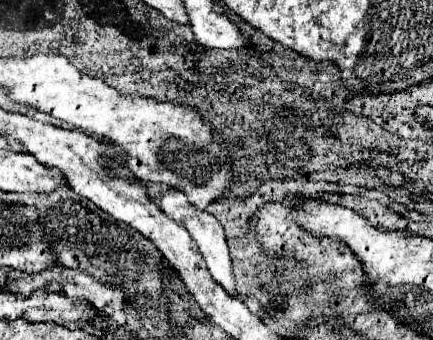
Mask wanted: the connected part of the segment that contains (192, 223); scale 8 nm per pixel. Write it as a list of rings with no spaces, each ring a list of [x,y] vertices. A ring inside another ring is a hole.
[[[168,190],[162,194],[162,200],[160,200],[160,208],[164,210],[166,216],[170,216],[172,220],[176,220],[178,224],[182,224],[188,234],[194,238],[194,242],[198,244],[206,264],[208,264],[208,272],[210,276],[230,294],[230,296],[236,296],[236,282],[234,282],[234,272],[232,272],[232,260],[230,260],[230,252],[228,252],[228,246],[226,246],[226,238],[224,238],[224,228],[220,226],[220,222],[208,214],[206,210],[198,210],[194,204],[188,202],[186,194],[182,194],[180,190]]]

